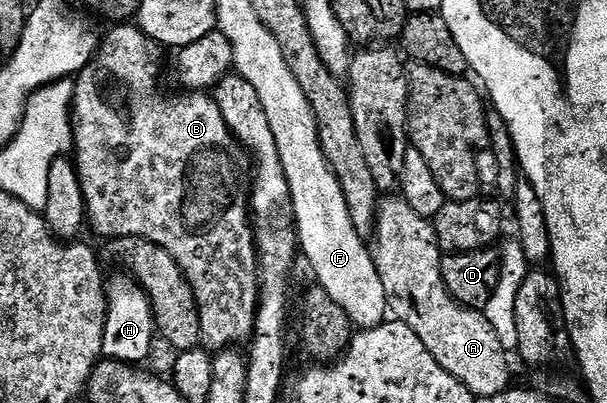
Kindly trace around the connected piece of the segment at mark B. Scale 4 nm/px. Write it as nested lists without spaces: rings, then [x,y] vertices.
[[[116,24],[111,27],[112,31],[107,35],[103,35],[100,43],[100,49],[97,50],[95,59],[88,67],[79,74],[75,75],[74,81],[76,91],[74,92],[74,100],[72,101],[72,141],[74,143],[74,161],[76,163],[76,171],[80,177],[82,184],[82,192],[86,200],[86,208],[88,209],[87,221],[104,237],[104,240],[113,238],[145,238],[154,244],[158,244],[162,248],[166,248],[166,252],[170,252],[170,256],[174,256],[176,263],[182,268],[182,272],[186,276],[186,280],[192,285],[192,290],[196,294],[196,303],[200,309],[200,346],[209,352],[219,352],[235,347],[236,342],[247,343],[252,337],[252,329],[256,327],[256,304],[260,297],[260,280],[258,277],[258,259],[256,257],[256,244],[254,241],[254,227],[250,221],[250,175],[254,170],[254,162],[247,150],[240,145],[239,140],[230,132],[230,128],[226,124],[226,120],[222,118],[222,112],[218,110],[218,104],[215,97],[209,96],[204,92],[179,92],[180,94],[160,94],[160,65],[164,62],[165,51],[154,40],[150,40],[150,36],[142,33],[139,25],[136,24]]]

